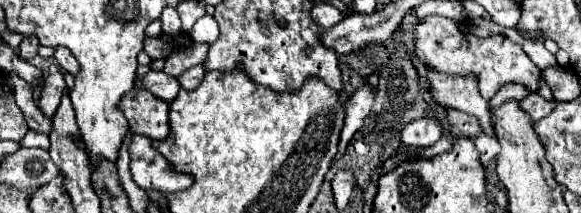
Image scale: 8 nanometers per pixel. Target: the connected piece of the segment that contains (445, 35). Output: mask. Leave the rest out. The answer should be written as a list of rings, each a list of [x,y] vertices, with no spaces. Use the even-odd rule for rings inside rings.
[[[428,16],[416,26],[416,56],[430,68],[440,72],[468,74],[474,72],[480,82],[480,94],[490,100],[496,90],[506,82],[520,82],[532,92],[538,90],[540,68],[528,58],[528,54],[502,34],[490,38],[476,38],[470,34],[466,22],[454,22],[442,16]]]

